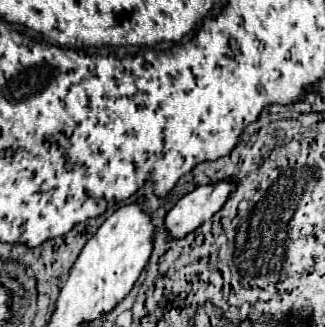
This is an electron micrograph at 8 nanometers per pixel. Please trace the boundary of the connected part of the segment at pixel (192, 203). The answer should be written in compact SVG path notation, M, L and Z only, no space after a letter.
M222 181L216 185L196 187L192 193L184 195L164 219L168 235L174 235L174 239L182 239L182 235L196 231L202 223L206 223L206 219L212 219L212 215L222 209L232 189L234 183Z

